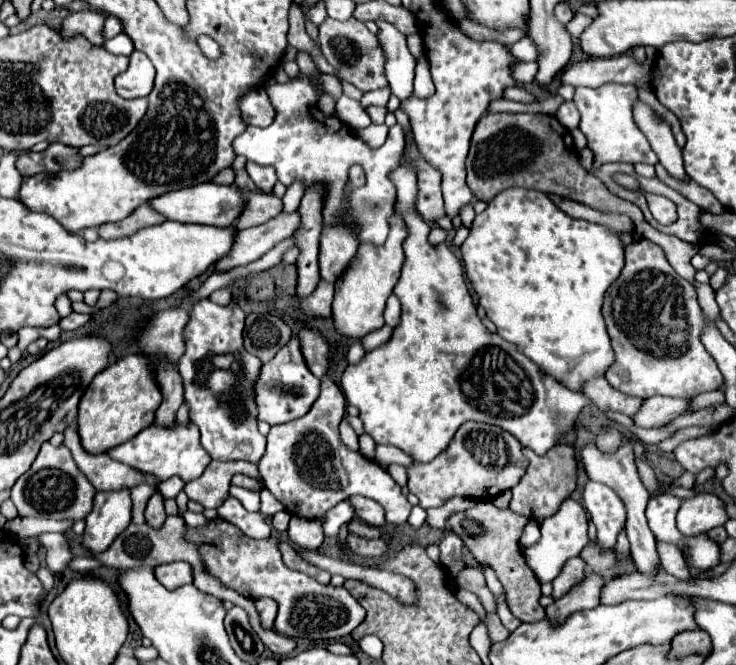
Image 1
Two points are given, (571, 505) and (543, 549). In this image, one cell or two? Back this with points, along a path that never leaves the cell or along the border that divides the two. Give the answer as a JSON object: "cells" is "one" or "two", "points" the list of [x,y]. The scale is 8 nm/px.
{"cells":"one","points":[[554,546]]}

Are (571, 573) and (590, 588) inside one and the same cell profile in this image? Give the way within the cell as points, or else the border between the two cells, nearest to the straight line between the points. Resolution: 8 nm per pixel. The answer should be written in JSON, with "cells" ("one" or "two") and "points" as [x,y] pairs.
{"cells":"two","points":[[555,601],[559,600],[559,597],[566,596],[572,588],[575,588],[575,585],[581,584],[588,570]]}

